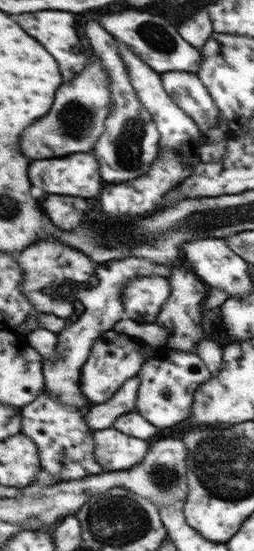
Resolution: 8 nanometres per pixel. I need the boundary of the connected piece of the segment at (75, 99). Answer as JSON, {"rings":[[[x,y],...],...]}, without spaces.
{"rings":[[[102,61],[89,63],[85,69],[76,76],[76,80],[62,84],[60,90],[56,92],[54,106],[50,114],[40,118],[36,126],[28,128],[22,138],[22,150],[26,156],[40,160],[40,158],[60,158],[68,156],[72,152],[90,152],[94,144],[104,132],[104,122],[112,109],[112,95],[108,87],[108,71],[104,69]]]}

